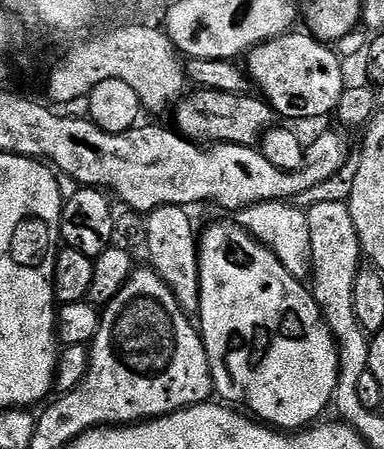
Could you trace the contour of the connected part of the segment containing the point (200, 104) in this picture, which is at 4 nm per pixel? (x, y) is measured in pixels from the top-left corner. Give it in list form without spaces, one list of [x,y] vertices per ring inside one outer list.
[[[201,88],[195,89],[194,92],[195,94],[187,93],[173,111],[173,114],[175,113],[173,125],[184,138],[201,140],[206,144],[257,147],[263,134],[275,125],[274,110],[261,97],[252,98],[249,93],[229,94]]]

